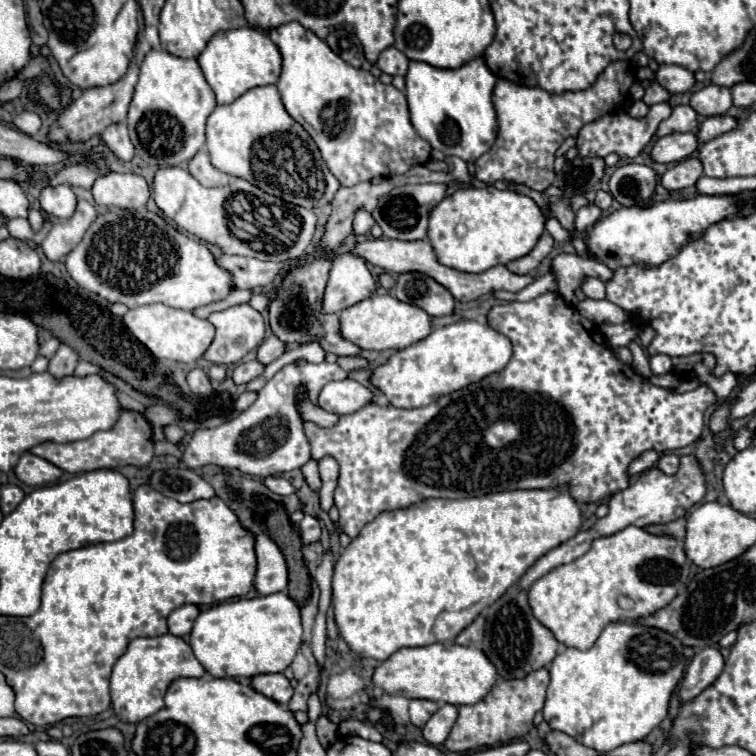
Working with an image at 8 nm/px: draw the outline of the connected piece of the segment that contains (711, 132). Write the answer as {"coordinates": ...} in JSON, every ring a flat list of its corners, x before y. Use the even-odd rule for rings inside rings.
{"coordinates":[[724,114,724,116,710,116,700,126,698,140,700,142,708,142,708,140,712,140,712,138,724,134,724,132,730,132,736,126,738,126,738,120,734,116,728,116,728,114]]}

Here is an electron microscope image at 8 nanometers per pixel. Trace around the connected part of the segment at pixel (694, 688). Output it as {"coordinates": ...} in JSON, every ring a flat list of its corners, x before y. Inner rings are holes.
{"coordinates":[[716,648,700,650,692,658,686,670,686,676,682,680,682,686,678,690,680,704,684,706,688,700,694,700,700,692,704,692,704,688,708,688,718,678,718,674,722,672,722,666,724,666,722,654]]}

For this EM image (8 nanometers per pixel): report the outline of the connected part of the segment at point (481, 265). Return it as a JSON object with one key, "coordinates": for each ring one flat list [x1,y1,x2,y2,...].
{"coordinates":[[494,186,456,190,430,212,428,224,428,240,436,258,460,272,484,272,496,264,522,258,536,246,542,232,544,214,532,198]]}

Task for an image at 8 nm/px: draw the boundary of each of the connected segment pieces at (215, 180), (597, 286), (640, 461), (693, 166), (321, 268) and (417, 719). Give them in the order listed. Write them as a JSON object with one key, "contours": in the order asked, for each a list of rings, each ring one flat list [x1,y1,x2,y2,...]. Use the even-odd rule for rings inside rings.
{"contours":[[[200,150,190,162,188,162,188,170,190,174,204,186,224,186,230,182,230,176,216,170,212,164,210,164,210,158,208,158,208,152,206,150]],[[588,278,582,286,584,294,592,300,602,300,604,298,604,282,598,280,598,278]],[[648,450,648,452,644,452,642,456,638,456,638,458,630,464,628,474,630,474,630,476,638,476,638,474,642,474,644,470,650,470,652,466,656,466,658,460,660,460,660,454,658,454,656,450]],[[688,158,688,160,682,160,676,166,666,170,666,174,662,176,662,186,670,192,682,190,682,188,694,186,696,180,700,178,700,174,702,174,700,160,698,158]],[[318,256,312,262,304,262,296,268,290,268,284,274,282,284,276,288,268,304,270,328,272,328,272,334,284,344,318,342,326,352,332,352,336,356,360,356,362,350,356,344,340,338,338,316,322,312,322,298,324,298,324,288,328,282,330,266,332,266,330,256]],[[410,700,410,722,422,728,430,720,432,712,436,712,436,708,438,704,432,700]]]}

